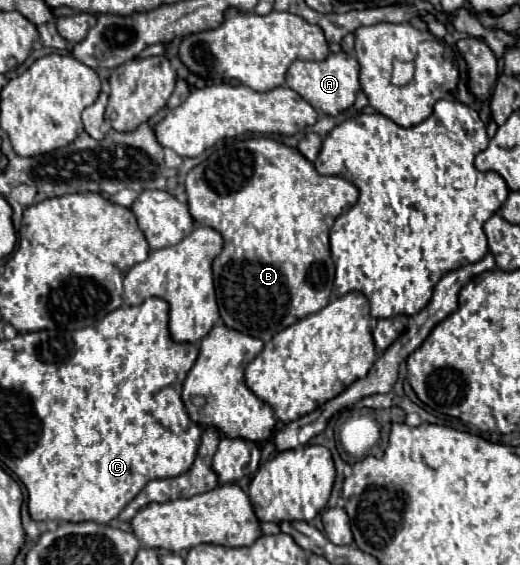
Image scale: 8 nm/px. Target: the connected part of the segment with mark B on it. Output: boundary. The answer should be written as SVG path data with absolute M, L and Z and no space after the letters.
M243 136L223 140L195 166L185 180L189 212L201 224L223 236L223 250L213 260L213 278L221 320L227 328L269 342L293 322L327 306L335 264L329 252L329 230L337 216L357 202L357 188L341 176L321 176L297 150L267 136Z

